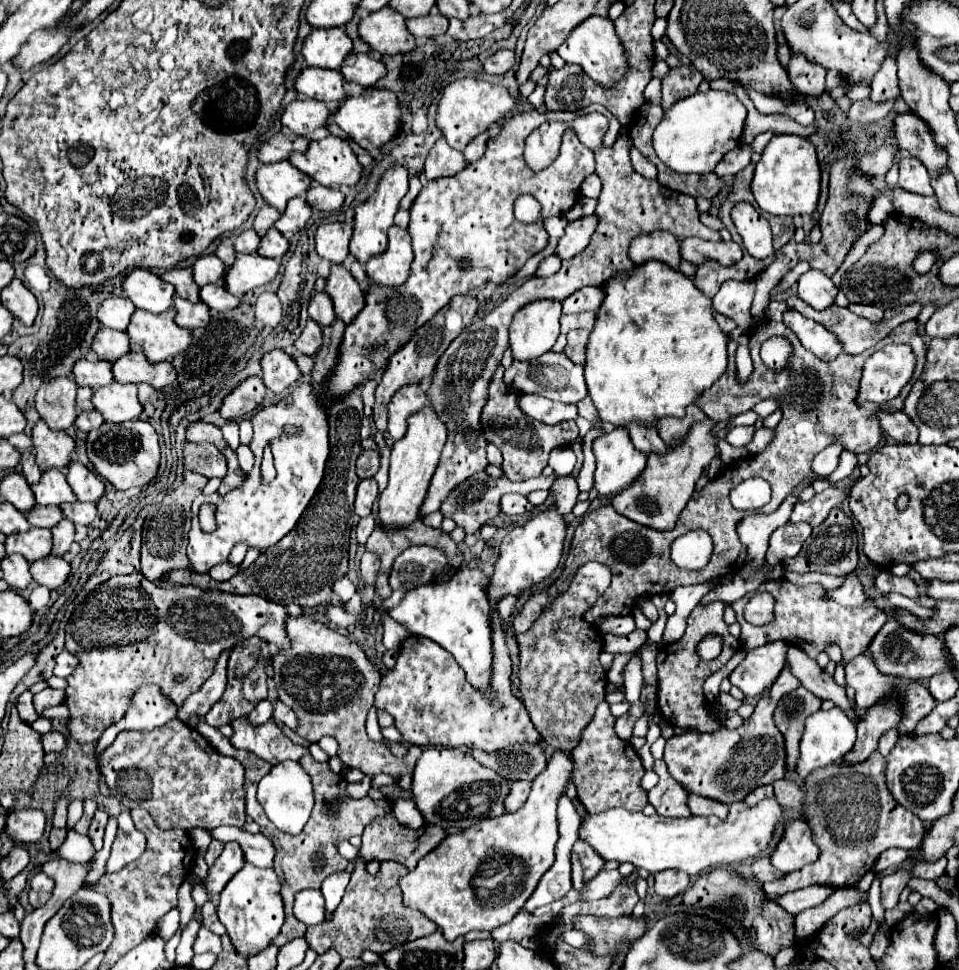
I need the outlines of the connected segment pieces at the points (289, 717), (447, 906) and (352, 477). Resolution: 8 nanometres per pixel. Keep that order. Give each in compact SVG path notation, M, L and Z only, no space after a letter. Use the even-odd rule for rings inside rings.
M275 701L273 703L275 705L275 713L273 713L273 721L281 721L283 725L287 725L291 731L297 731L297 715L295 715L295 711L291 709L291 707L287 707L287 705L283 705L281 701Z
M557 751L547 763L547 769L535 777L523 809L501 817L483 819L459 835L449 835L437 849L417 863L415 871L401 879L399 885L403 891L403 905L421 911L425 917L437 923L449 941L455 941L473 929L493 931L509 923L531 897L541 875L555 861L553 849L557 843L557 799L561 793L565 793L565 785L571 779L571 769L571 757ZM495 855L503 855L525 865L519 881L513 885L471 885L479 865L487 859L495 859Z
M361 387L349 391L347 395L327 401L327 419L329 419L329 443L331 455L327 461L323 483L303 513L303 519L295 525L291 535L285 535L271 551L263 551L259 559L247 569L239 571L229 581L215 581L209 573L197 573L187 569L169 571L167 579L179 585L193 585L201 589L219 589L235 595L259 595L275 603L299 603L303 609L313 609L317 605L329 605L333 591L331 585L335 579L347 573L347 549L349 533L353 527L353 501L359 477L355 475L355 461L359 457L359 423L363 419L363 399Z

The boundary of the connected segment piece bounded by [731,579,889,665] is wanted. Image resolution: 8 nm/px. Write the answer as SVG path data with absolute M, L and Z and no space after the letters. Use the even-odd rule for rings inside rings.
M787 579L767 581L757 591L751 591L751 595L743 595L743 599L735 601L731 607L737 613L737 623L741 625L741 645L749 651L755 647L761 647L763 643L771 641L785 641L789 645L799 645L801 649L807 649L813 657L815 649L825 649L829 645L839 645L843 651L843 665L847 665L853 657L867 651L867 645L875 637L875 633L883 627L883 623L889 619L885 611L881 611L873 601L865 601L861 607L843 607L833 599L827 599L827 589L823 585L811 583L805 587L793 585ZM757 591L769 591L775 597L775 621L753 627L743 619L743 607L745 603L757 593Z

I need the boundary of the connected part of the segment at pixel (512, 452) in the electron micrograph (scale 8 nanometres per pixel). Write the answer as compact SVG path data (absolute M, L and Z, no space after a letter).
M499 367L497 373L493 375L493 381L489 385L489 401L483 407L483 415L481 415L481 425L483 425L487 441L497 445L503 453L505 475L511 481L525 481L529 477L541 475L543 467L547 465L549 453L555 447L571 447L579 437L579 429L575 421L563 421L555 427L549 427L545 423L531 419L529 415L523 415L518 405L519 392L503 385L501 377L503 377L504 370L504 367Z

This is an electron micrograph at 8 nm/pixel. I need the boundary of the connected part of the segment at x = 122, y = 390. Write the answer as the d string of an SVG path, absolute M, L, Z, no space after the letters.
M117 381L95 389L93 405L105 417L105 421L111 423L139 419L139 415L143 413L143 405L137 397L137 385L121 385Z

